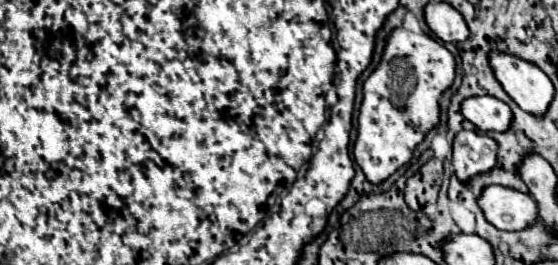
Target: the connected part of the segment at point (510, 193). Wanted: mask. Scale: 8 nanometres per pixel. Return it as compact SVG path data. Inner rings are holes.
M488 186L478 204L482 206L486 220L498 230L524 230L538 220L536 200L530 194L512 188Z

